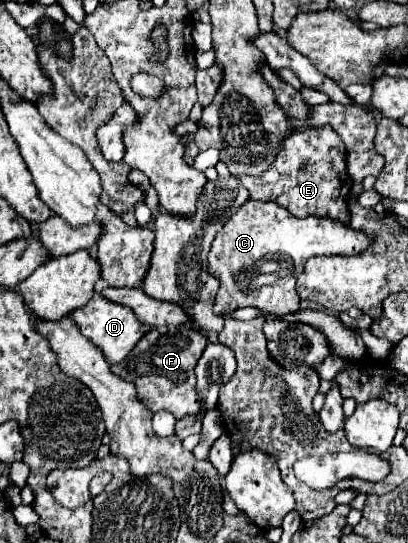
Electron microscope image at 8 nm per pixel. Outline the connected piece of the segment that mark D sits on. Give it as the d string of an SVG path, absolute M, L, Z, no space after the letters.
M94 294L92 300L80 308L80 310L74 310L72 312L72 318L74 322L78 324L80 332L94 344L98 346L102 352L104 352L104 358L108 364L116 364L116 362L122 362L130 352L132 348L140 342L140 338L148 332L148 326L144 322L140 322L136 318L136 314L128 308L128 306L122 306L122 304L114 304L110 302L108 298L104 298L102 294Z

